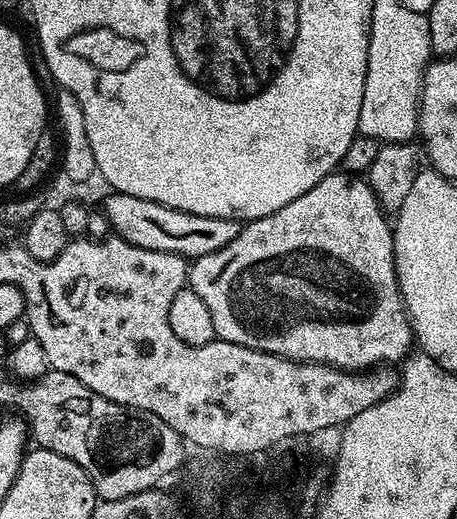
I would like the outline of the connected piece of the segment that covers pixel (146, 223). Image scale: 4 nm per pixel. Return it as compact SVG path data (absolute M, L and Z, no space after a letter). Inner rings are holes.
M113 191L111 195L106 207L111 231L134 246L142 246L146 250L176 252L185 258L205 256L234 242L242 227L238 220L190 214L177 208L167 208L158 202L134 198L125 192Z

